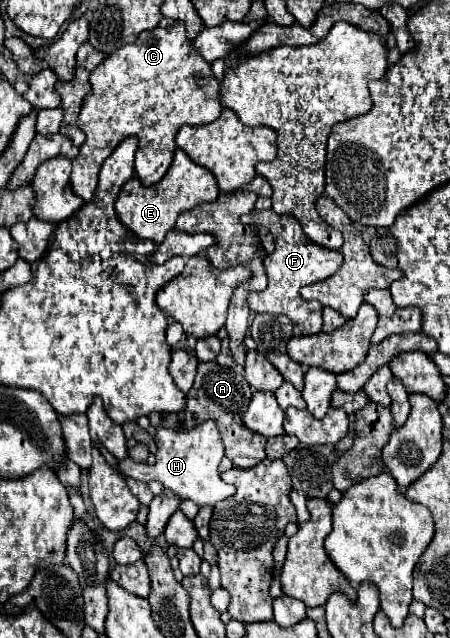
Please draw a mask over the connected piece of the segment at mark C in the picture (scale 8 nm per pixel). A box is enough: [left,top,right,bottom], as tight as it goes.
[72,22,220,202]

